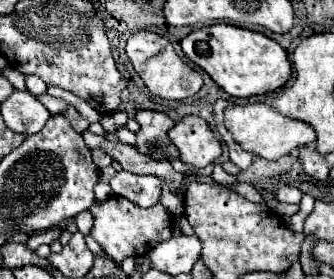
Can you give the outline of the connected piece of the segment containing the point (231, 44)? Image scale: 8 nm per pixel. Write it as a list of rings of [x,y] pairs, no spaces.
[[[214,24],[208,28],[194,30],[186,38],[182,38],[182,50],[184,54],[200,66],[204,72],[210,74],[210,78],[230,96],[234,98],[248,98],[248,96],[260,96],[272,90],[278,90],[284,86],[290,78],[290,62],[284,52],[284,48],[274,42],[272,38],[252,32],[246,28],[238,28],[232,24]]]

